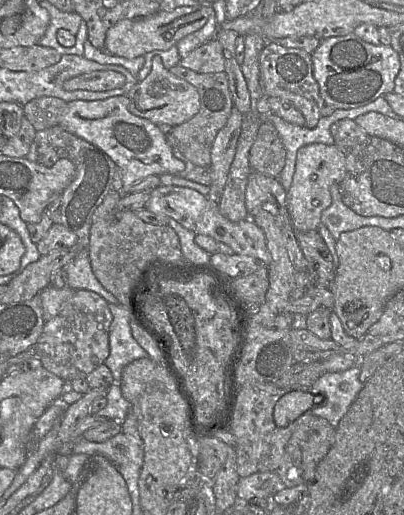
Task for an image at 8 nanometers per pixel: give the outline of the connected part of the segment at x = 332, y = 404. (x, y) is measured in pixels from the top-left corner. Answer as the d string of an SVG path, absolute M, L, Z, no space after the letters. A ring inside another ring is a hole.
M361 364L342 371L325 372L311 387L298 387L314 395L323 395L324 401L312 410L312 415L325 418L337 428L364 383L359 380Z

